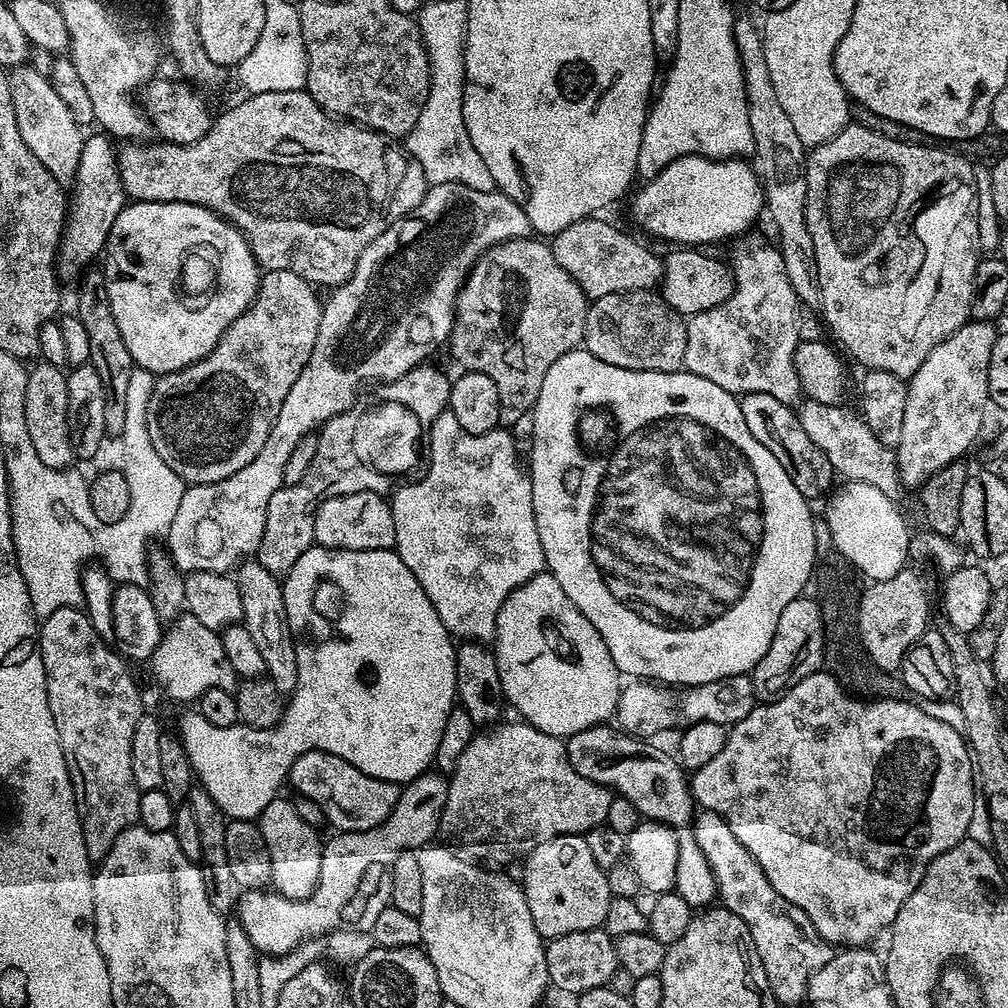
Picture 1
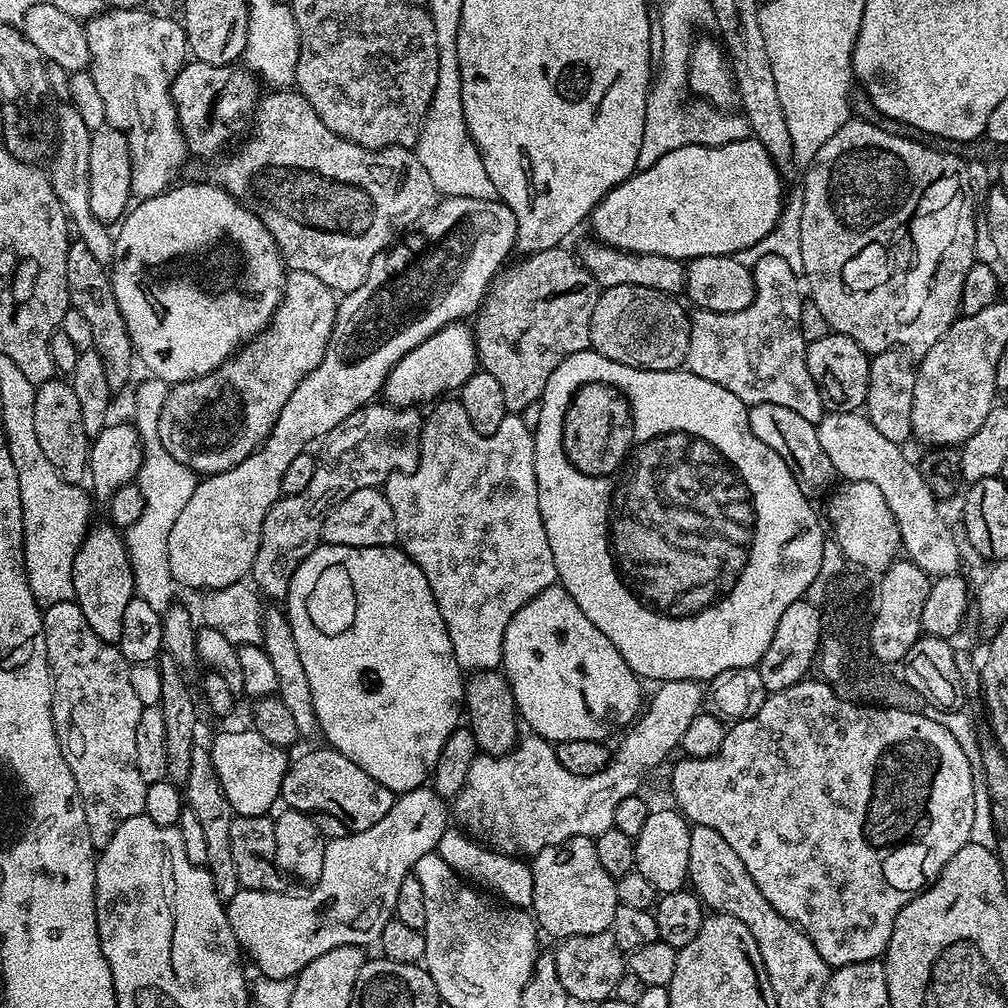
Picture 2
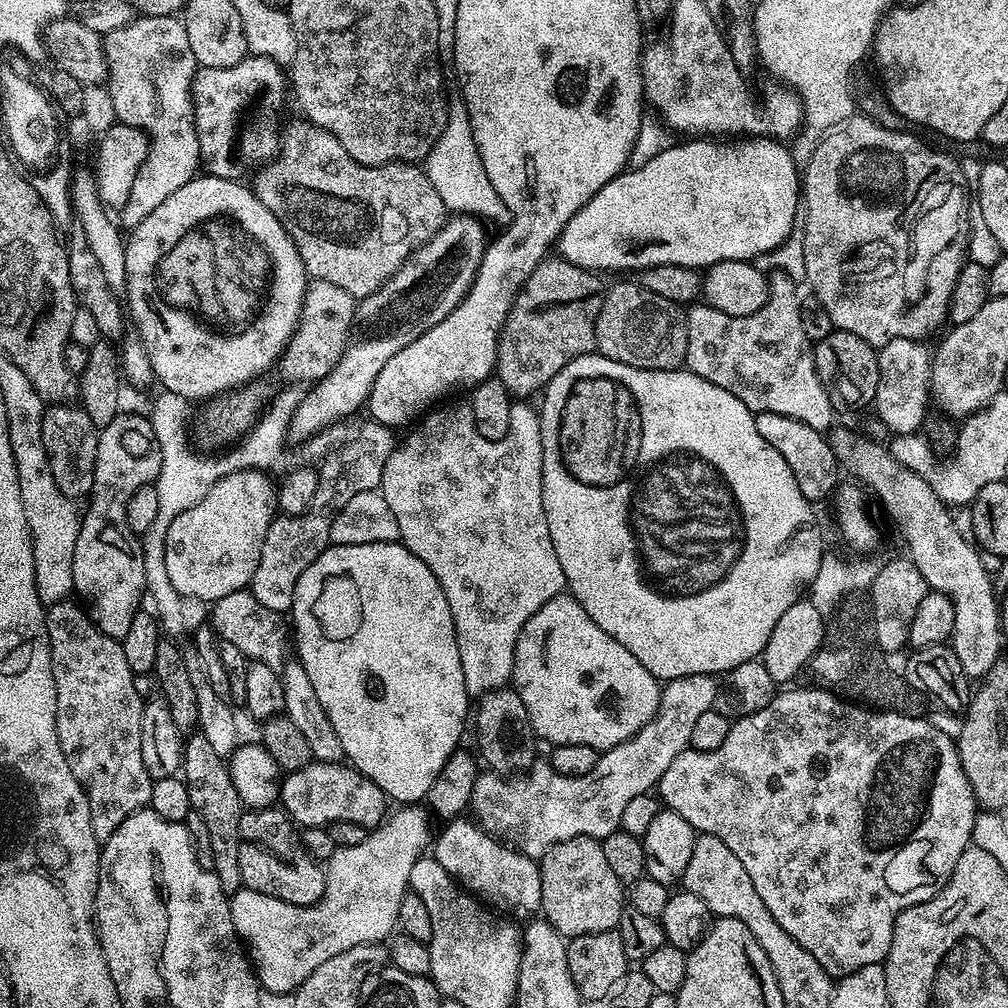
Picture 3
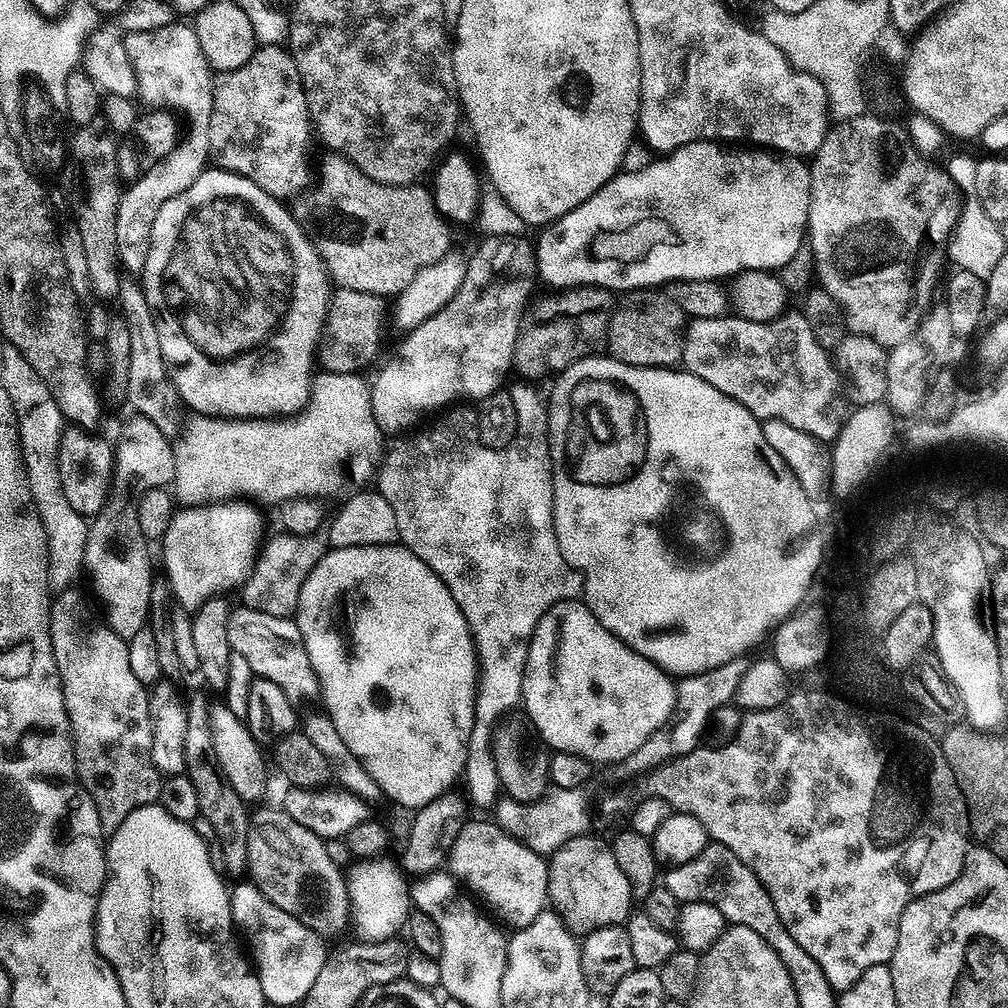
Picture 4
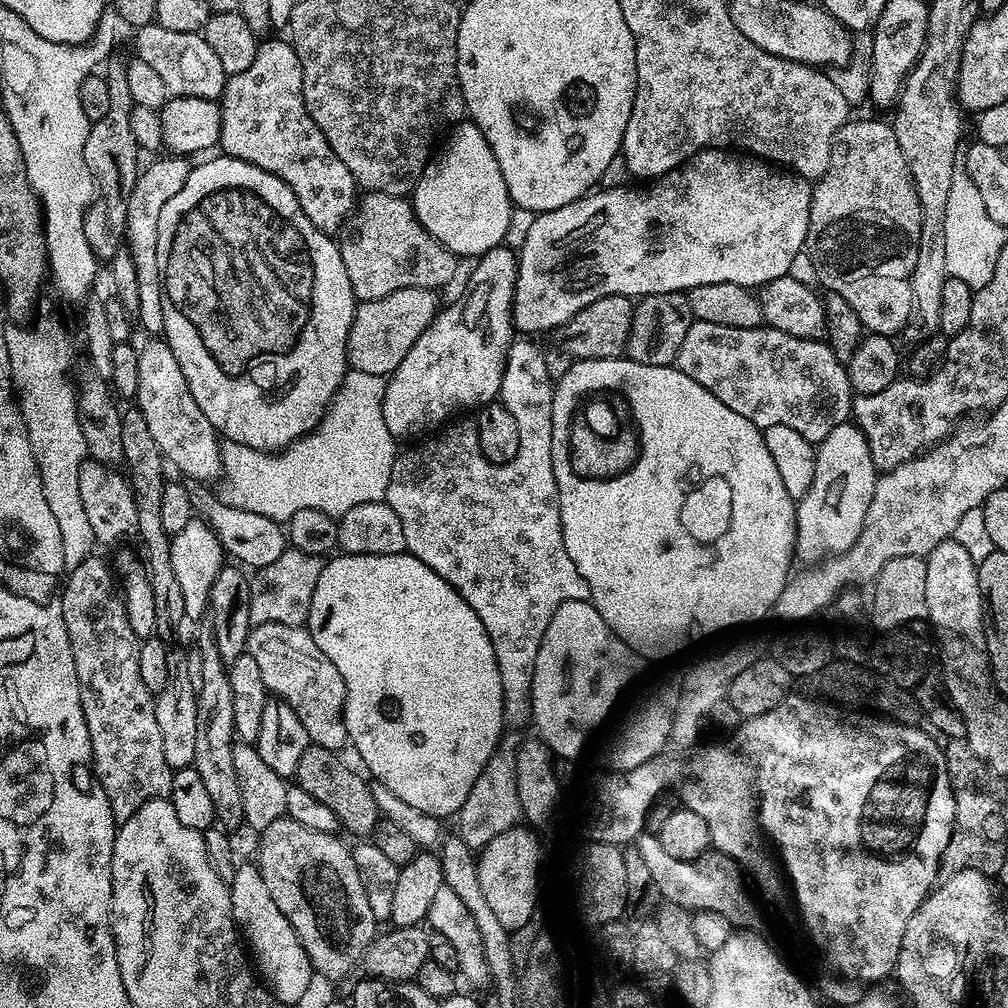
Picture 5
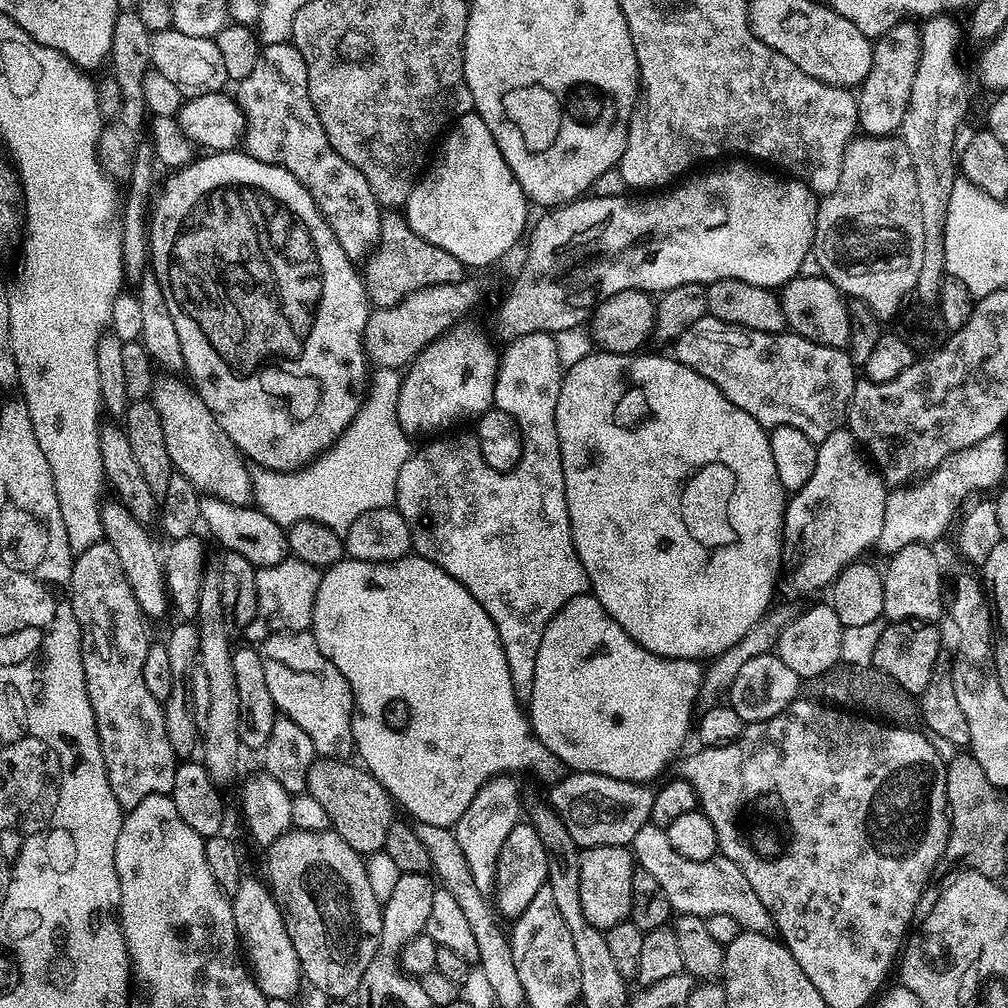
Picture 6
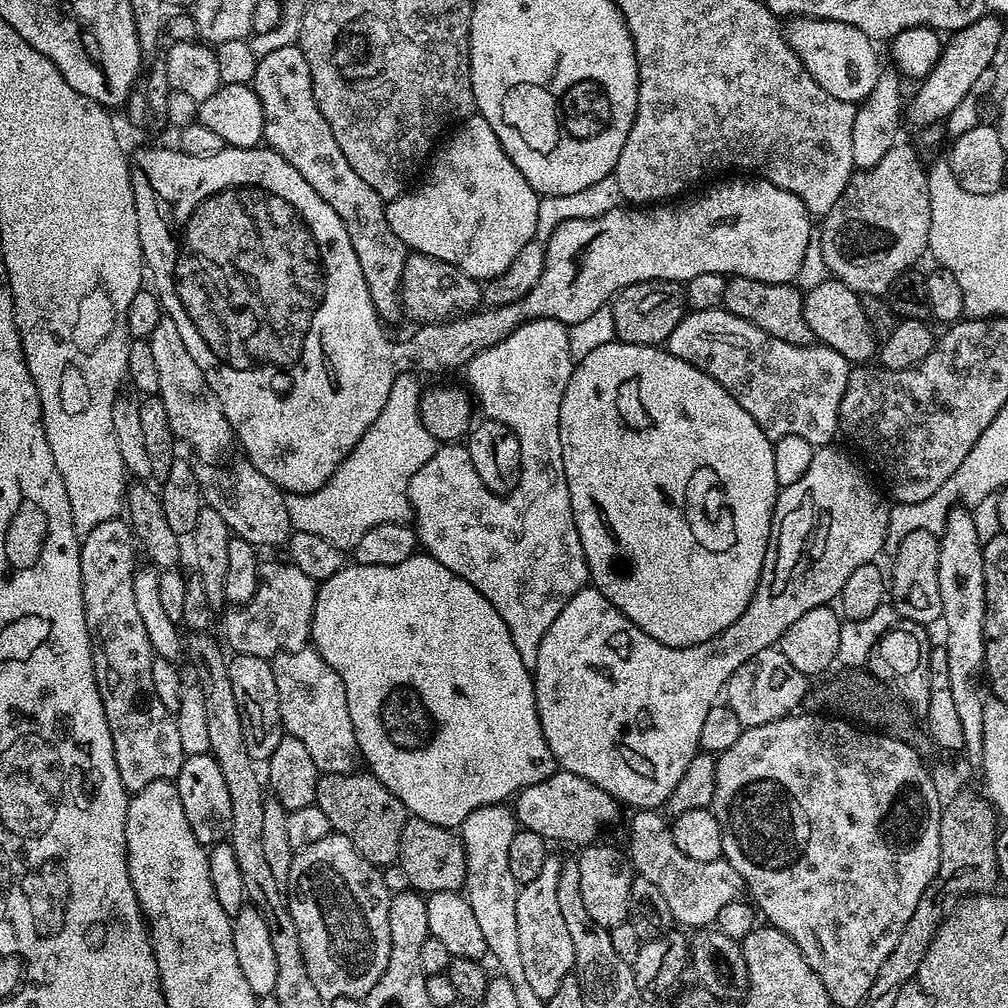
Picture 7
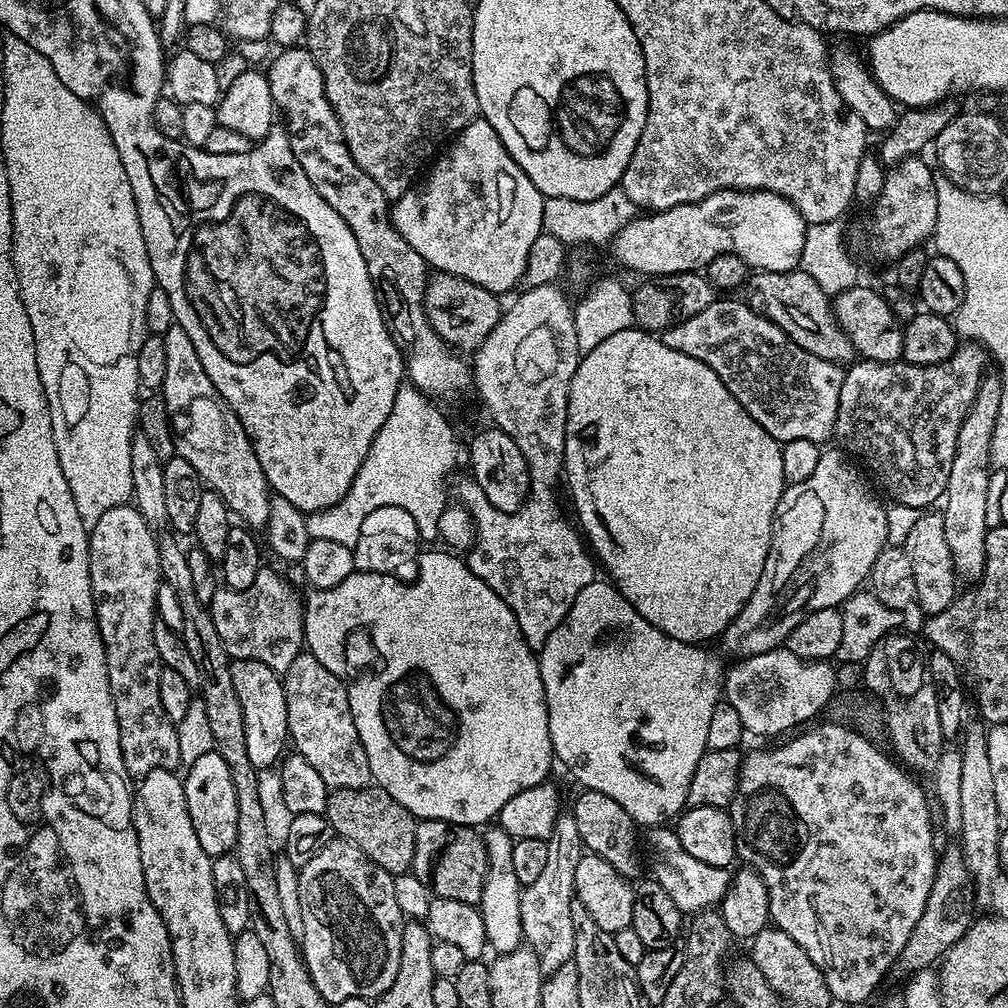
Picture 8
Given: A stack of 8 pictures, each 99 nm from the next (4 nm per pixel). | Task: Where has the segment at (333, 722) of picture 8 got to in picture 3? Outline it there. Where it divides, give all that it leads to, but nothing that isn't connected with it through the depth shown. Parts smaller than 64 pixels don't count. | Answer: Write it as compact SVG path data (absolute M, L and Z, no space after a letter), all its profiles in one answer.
M248 590L226 594L226 598L215 601L211 608L212 621L210 621L210 626L220 640L225 640L232 643L233 646L238 646L238 650L242 650L242 654L249 661L265 664L277 670L284 668L286 661L289 659L287 657L288 652L290 656L290 628L281 613L274 610L266 610L266 606L262 606L262 602L258 602L258 598L254 598L251 591Z

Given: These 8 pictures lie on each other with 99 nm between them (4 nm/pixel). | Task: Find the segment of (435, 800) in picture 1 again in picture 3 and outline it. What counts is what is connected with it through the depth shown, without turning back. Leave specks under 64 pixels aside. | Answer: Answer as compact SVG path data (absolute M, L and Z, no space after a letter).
M404 806L399 810L401 812L393 811L379 828L371 829L358 846L337 848L326 864L324 896L319 904L303 908L243 886L237 892L231 893L230 914L234 930L250 957L250 963L263 991L295 993L302 986L302 982L306 982L306 978L310 978L310 974L314 974L314 970L322 966L324 956L334 958L332 952L342 954L342 950L350 950L350 946L375 944L393 935L397 927L398 906L402 906L402 898L409 891L410 870L414 862L425 855L427 848L424 847L427 844L429 847L430 844L429 809L424 806Z

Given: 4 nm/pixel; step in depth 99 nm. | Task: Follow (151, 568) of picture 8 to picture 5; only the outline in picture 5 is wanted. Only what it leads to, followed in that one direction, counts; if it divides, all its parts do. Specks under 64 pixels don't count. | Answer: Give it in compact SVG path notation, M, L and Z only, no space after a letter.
M99 554L88 556L67 573L60 597L62 618L66 618L66 634L70 634L70 650L74 650L74 666L78 670L82 714L86 718L86 730L90 730L92 770L102 790L106 790L117 825L122 825L146 802L166 800L172 794L174 770L162 754L162 733L158 731L158 718L154 718L154 693L146 690L146 682L142 682L138 670L141 639L131 629L121 593L116 593L112 568Z

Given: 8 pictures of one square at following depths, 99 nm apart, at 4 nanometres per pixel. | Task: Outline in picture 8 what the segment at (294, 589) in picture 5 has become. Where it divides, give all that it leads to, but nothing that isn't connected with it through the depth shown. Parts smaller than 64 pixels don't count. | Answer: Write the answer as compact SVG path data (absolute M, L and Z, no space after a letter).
M268 566L258 570L258 578L246 590L235 592L227 586L217 587L210 611L218 638L222 638L222 646L232 660L263 662L270 670L283 674L305 647L301 597L296 597L295 590Z

